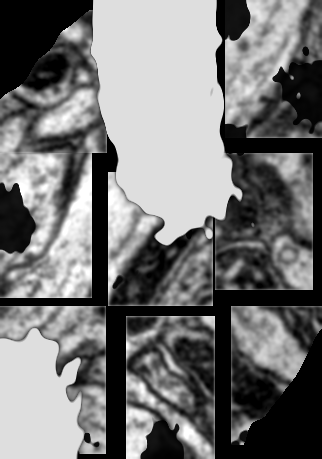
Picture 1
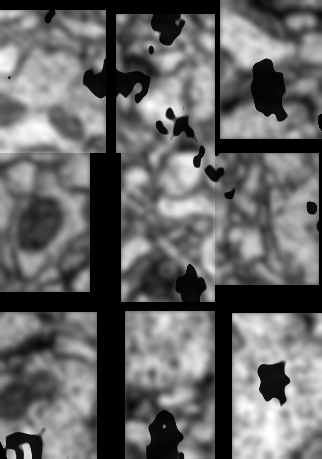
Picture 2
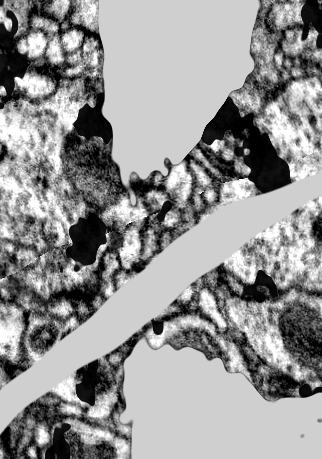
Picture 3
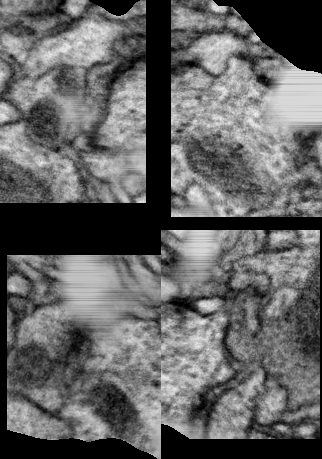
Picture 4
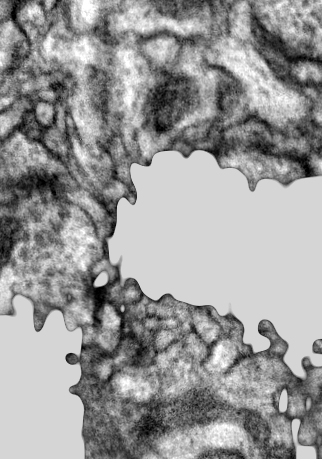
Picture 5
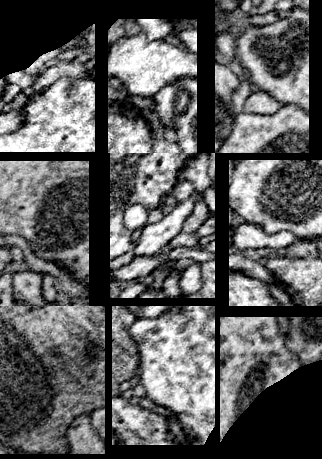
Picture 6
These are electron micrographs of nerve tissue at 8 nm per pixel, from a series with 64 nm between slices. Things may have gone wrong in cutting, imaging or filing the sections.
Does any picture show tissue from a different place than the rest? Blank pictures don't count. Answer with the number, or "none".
1

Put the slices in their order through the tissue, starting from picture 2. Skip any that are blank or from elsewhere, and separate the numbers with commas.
2, 5, 4, 6, 3

